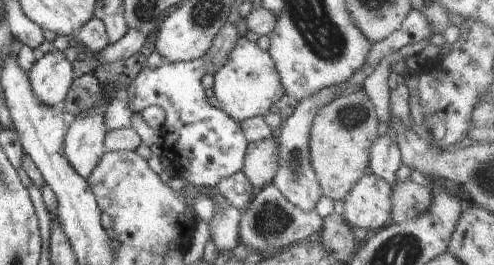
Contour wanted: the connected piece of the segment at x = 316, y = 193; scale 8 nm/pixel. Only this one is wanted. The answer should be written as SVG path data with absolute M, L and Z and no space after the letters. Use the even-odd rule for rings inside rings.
M334 84L334 86L328 86L328 88L322 88L316 94L308 96L304 100L298 100L297 105L293 107L293 113L276 132L279 159L278 168L272 183L302 212L314 212L318 200L323 196L322 187L318 182L318 178L316 178L316 173L312 168L310 160L309 134L311 124L320 106L326 106L331 100L348 92L348 90L344 91L342 85Z

